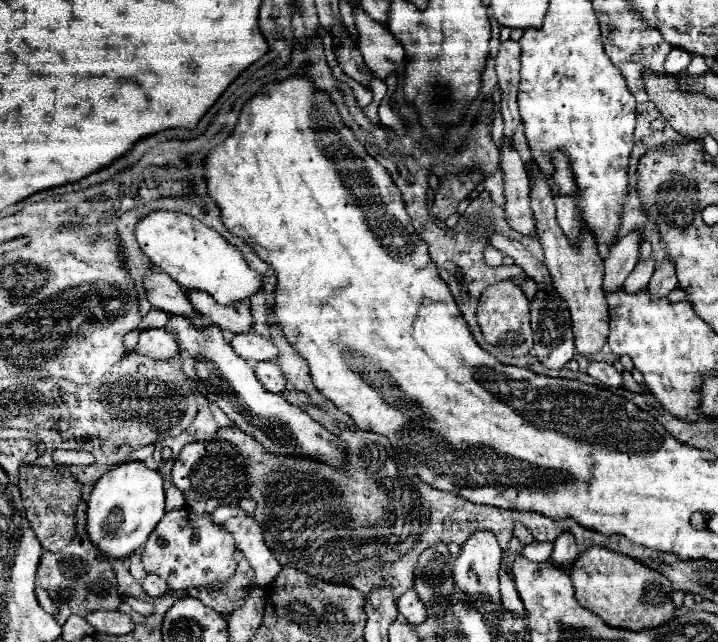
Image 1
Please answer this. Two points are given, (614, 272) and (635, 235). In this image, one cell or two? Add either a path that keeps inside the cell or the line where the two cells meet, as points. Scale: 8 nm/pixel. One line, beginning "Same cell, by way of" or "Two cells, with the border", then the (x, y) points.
Same cell, by way of (625, 254)

